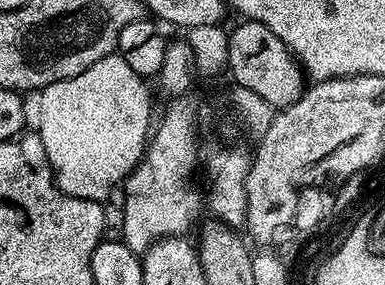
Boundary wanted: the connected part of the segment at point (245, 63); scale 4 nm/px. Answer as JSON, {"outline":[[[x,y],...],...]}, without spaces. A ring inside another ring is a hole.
{"outline":[[[249,20],[239,21],[235,30],[229,31],[228,74],[238,81],[237,85],[248,92],[256,92],[272,108],[292,105],[304,91],[304,71],[295,54],[281,42],[264,24]]]}

